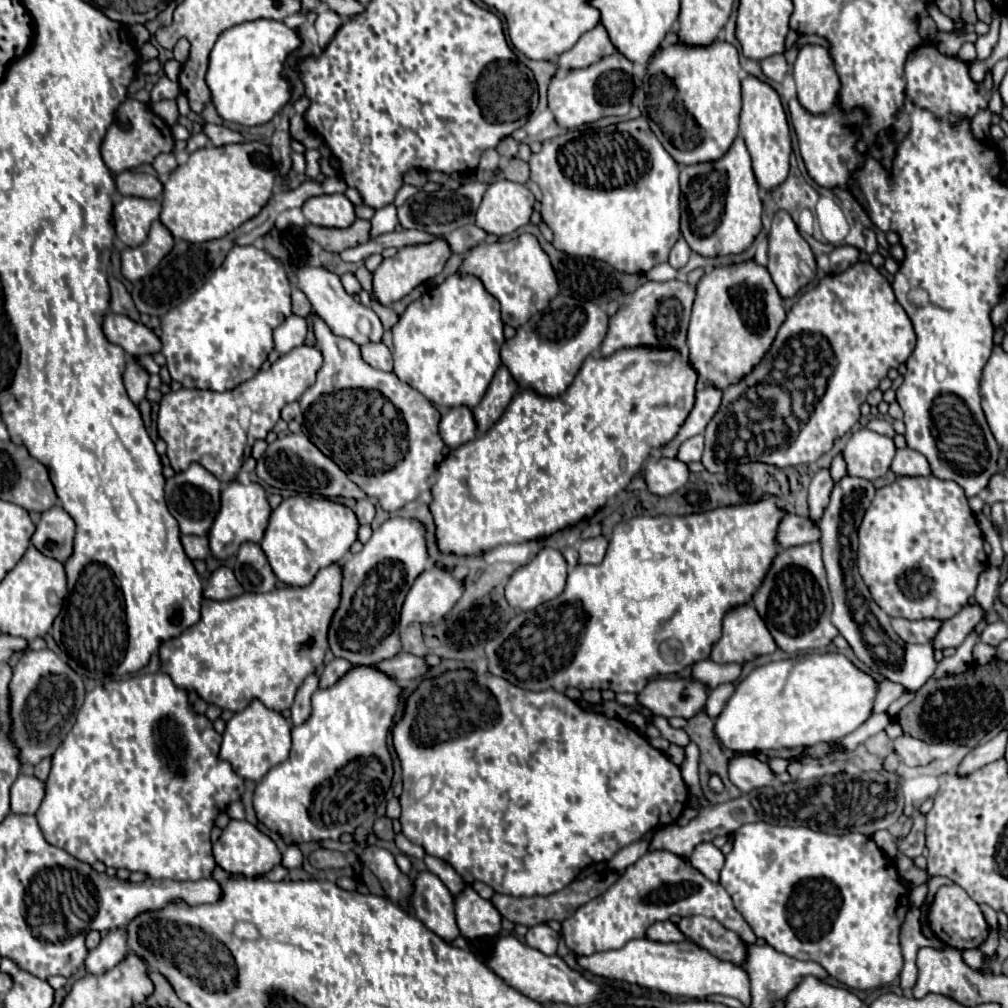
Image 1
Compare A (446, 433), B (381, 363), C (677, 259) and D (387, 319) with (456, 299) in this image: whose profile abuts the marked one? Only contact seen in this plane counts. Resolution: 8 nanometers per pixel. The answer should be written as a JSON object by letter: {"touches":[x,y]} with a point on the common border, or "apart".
{"A":{"touches":[460,405]},"B":{"touches":[392,358]},"C":"apart","D":{"touches":[394,325]}}

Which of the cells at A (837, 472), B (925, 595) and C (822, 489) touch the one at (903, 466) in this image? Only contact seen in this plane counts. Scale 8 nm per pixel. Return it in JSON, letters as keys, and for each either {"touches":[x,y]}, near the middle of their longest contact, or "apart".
{"A":"apart","B":{"touches":[914,475]},"C":"apart"}

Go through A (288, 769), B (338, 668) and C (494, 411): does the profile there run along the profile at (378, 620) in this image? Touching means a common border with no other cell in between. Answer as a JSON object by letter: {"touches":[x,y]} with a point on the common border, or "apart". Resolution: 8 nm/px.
{"A":{"touches":[363,664]},"B":{"touches":[344,659]},"C":"apart"}

